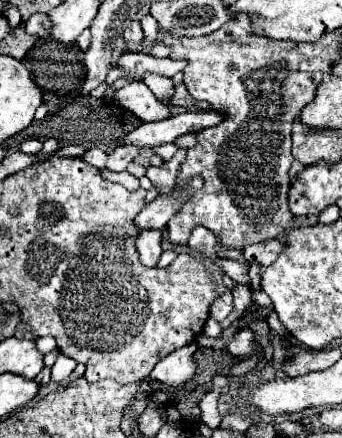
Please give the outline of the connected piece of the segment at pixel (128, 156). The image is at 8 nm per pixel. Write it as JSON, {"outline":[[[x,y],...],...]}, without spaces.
{"outline":[[[116,147],[106,159],[106,169],[124,171],[128,167],[128,163],[132,163],[138,153],[140,151],[136,151],[136,147]]]}

